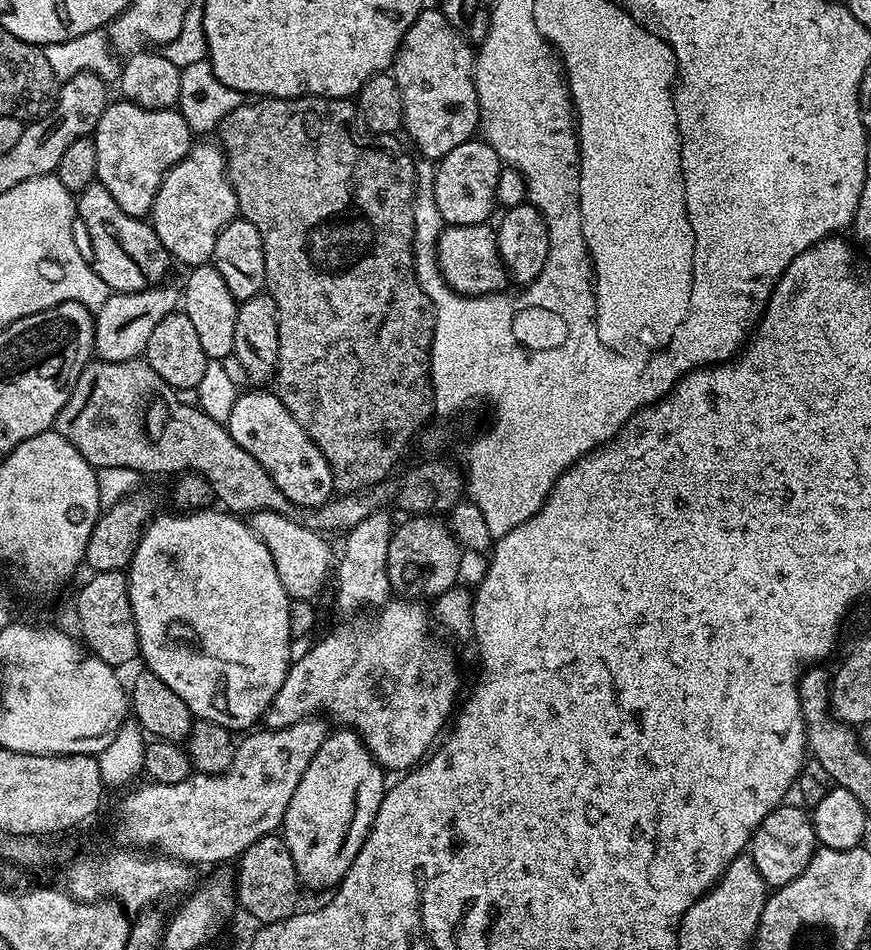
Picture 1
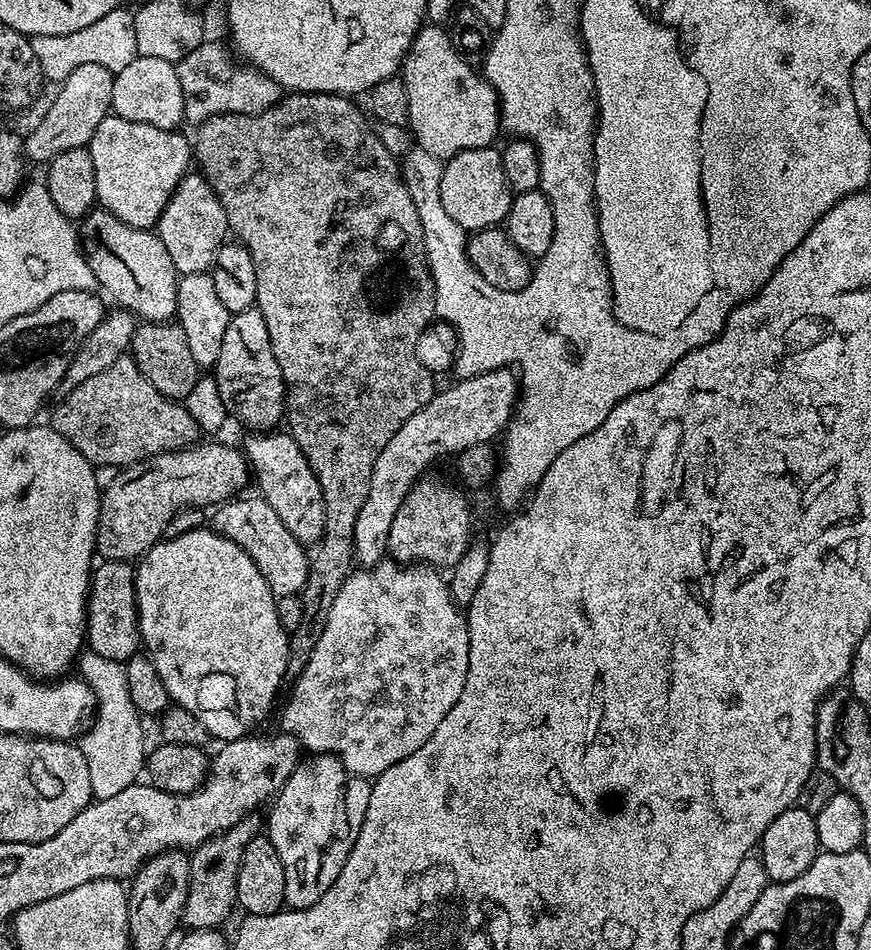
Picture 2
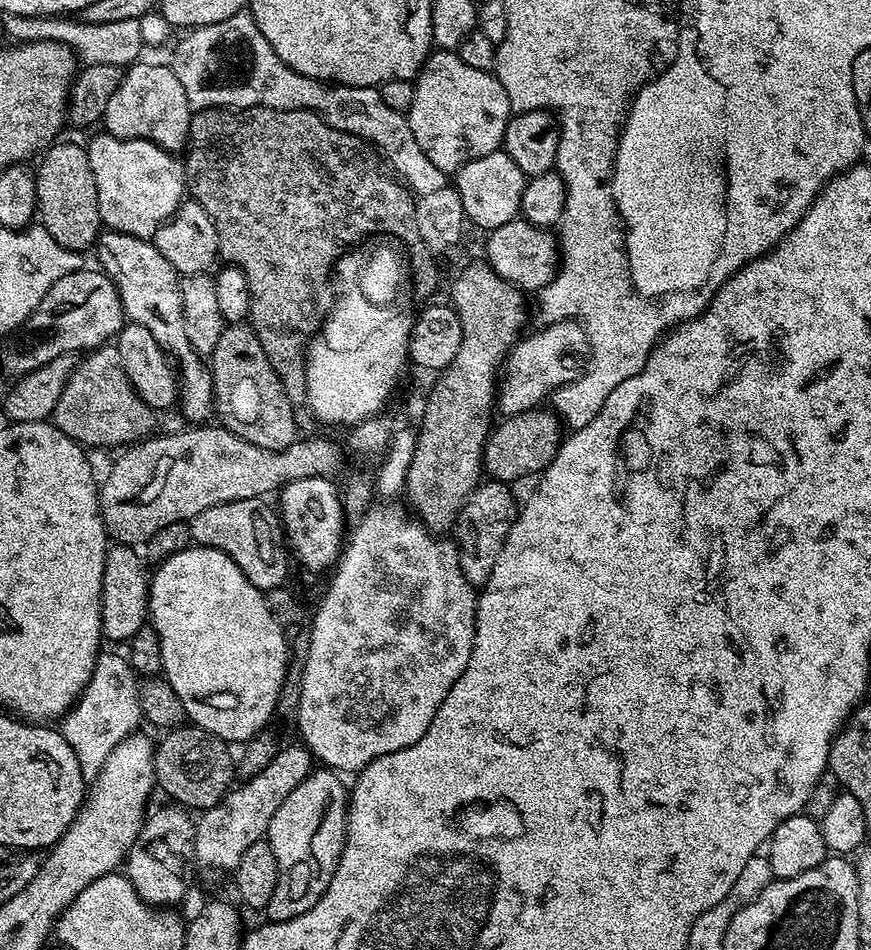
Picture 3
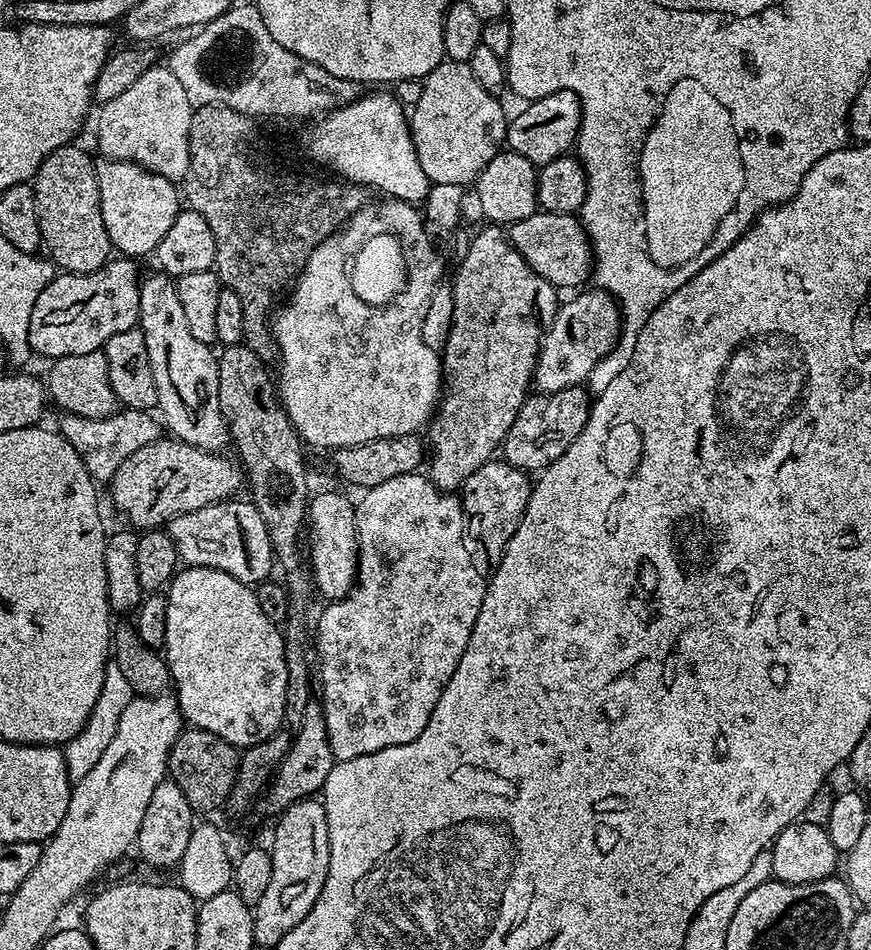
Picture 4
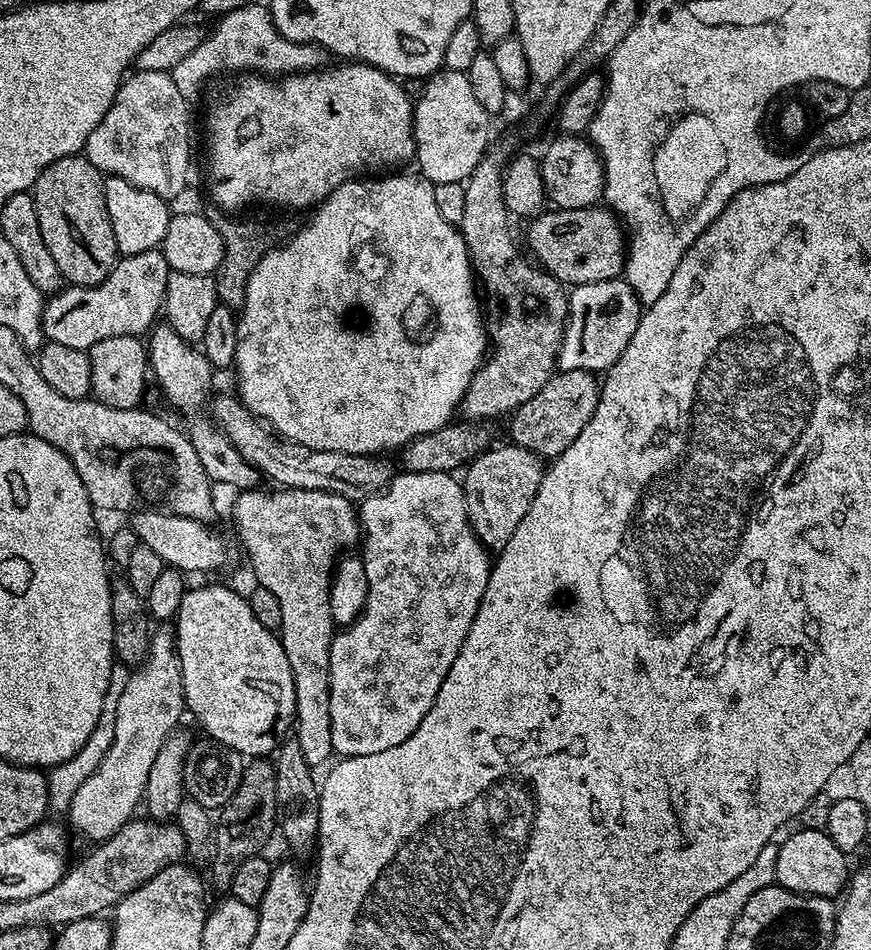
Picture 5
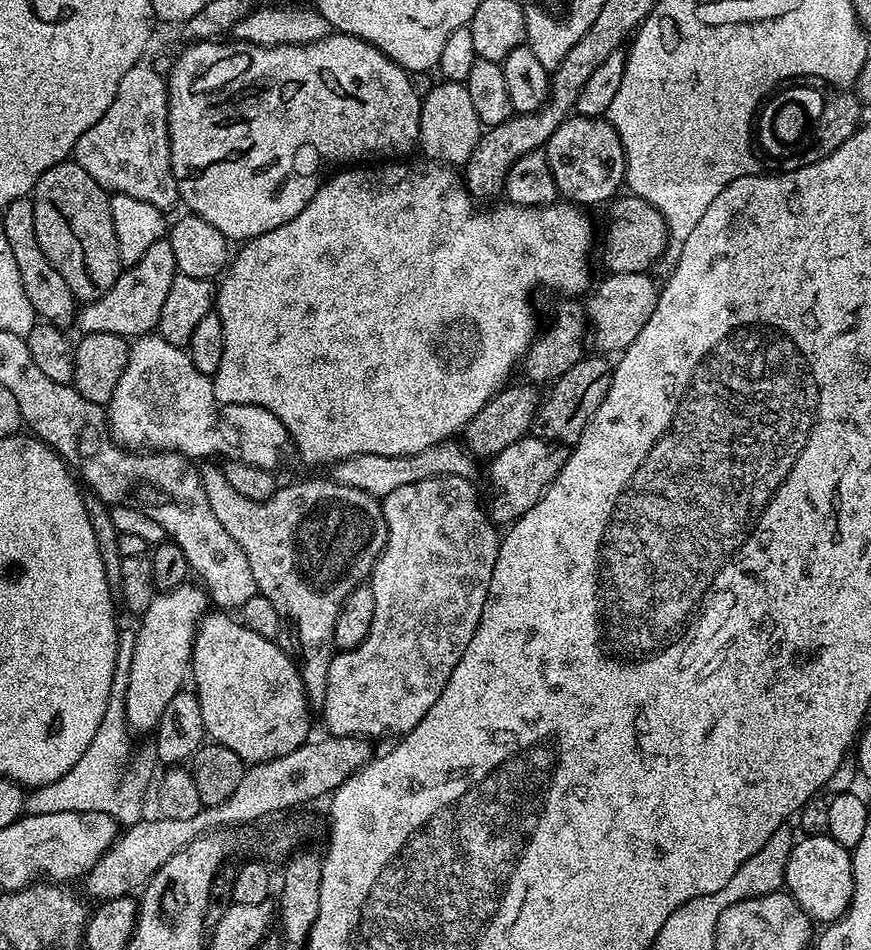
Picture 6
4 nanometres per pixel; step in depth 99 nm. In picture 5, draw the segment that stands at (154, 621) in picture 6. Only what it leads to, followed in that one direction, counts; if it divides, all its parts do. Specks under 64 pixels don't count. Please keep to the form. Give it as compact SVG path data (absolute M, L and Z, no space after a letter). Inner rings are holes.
M171 631L151 633L151 640L149 642L148 654L142 664L139 665L129 675L126 682L126 690L122 690L122 698L118 698L118 714L114 714L114 742L110 742L110 750L106 750L106 758L102 758L102 766L98 766L98 770L86 780L82 782L82 786L78 788L78 794L74 794L74 798L70 802L68 811L66 813L67 819L72 819L72 824L85 836L86 839L92 840L91 842L99 842L108 840L116 831L129 820L137 815L136 807L140 808L142 801L145 799L145 792L147 790L147 774L150 772L150 766L154 763L154 758L158 755L158 750L161 749L162 744L166 742L169 735L177 731L180 720L180 715L185 715L186 705L184 703L184 687L182 686L182 674L180 673L180 659L176 653L176 637Z

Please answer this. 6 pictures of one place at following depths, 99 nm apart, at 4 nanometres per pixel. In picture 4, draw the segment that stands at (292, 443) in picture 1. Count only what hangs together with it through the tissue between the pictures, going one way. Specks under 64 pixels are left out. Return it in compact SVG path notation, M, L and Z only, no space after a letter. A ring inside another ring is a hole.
M320 492L311 497L307 503L306 548L310 553L311 574L317 593L325 596L325 601L340 600L356 585L356 567L360 561L360 547L356 533L356 504L340 492Z

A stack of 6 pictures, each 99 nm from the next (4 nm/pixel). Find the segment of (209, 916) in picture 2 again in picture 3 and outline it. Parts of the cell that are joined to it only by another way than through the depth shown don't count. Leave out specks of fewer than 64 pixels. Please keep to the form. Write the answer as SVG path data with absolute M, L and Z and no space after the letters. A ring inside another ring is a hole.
M293 742L278 754L278 758L274 758L274 762L270 762L270 766L266 766L266 770L262 770L257 776L251 777L241 788L233 787L227 793L223 800L217 804L199 813L196 820L196 837L194 838L194 850L196 851L196 863L201 869L209 868L212 872L228 872L235 873L242 853L249 846L254 846L254 842L265 839L270 826L270 818L274 818L274 814L278 810L278 806L282 806L282 802L286 802L286 798L302 781L314 771L314 757L303 743Z

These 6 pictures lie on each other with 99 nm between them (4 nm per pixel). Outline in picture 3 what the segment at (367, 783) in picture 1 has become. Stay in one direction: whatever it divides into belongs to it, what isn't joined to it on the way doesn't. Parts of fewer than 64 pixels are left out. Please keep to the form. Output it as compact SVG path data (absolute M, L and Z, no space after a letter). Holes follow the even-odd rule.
M314 770L294 791L287 796L286 802L278 806L274 818L270 818L267 842L274 850L274 858L278 858L278 886L274 886L274 898L270 898L266 909L267 919L289 920L298 918L322 898L326 886L330 886L330 878L334 878L334 870L340 861L346 838L346 822L348 821L349 789L344 788L341 777L332 770Z

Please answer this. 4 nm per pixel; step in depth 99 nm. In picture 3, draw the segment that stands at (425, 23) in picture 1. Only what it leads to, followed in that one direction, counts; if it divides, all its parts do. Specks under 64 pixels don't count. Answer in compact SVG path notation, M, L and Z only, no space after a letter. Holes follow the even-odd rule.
M436 50L424 61L414 83L414 102L406 115L415 141L440 170L455 174L466 162L501 151L506 126L514 113L495 74L466 66L456 52Z

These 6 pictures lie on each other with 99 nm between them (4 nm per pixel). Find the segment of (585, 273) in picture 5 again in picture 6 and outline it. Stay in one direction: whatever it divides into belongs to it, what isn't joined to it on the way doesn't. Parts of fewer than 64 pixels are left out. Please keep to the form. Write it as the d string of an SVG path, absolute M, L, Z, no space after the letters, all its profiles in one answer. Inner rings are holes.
M620 194L611 201L612 217L604 228L604 241L599 241L600 260L608 267L608 270L618 274L634 274L635 272L648 272L651 264L664 252L664 247L669 247L668 223L662 218L662 214L650 202L631 194Z

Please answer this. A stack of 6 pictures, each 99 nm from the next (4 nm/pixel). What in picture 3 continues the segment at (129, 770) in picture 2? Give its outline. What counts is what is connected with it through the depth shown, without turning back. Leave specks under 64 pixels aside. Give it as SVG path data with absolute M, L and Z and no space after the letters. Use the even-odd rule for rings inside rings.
M101 651L94 662L94 674L90 674L90 682L82 690L76 703L64 713L58 730L70 742L70 750L74 750L74 758L78 758L78 766L82 766L85 781L91 782L100 773L100 768L110 758L110 752L118 742L133 735L142 724L139 706L138 677L128 665L127 655L116 652Z

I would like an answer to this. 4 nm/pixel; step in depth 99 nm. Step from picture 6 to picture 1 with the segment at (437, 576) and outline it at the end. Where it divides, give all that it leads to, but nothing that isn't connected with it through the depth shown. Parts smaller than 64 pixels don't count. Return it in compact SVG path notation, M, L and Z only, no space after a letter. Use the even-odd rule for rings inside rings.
M412 598L389 599L369 624L336 628L325 640L318 641L305 656L297 655L289 663L286 678L278 694L274 694L272 705L262 717L263 723L268 723L265 725L269 729L288 728L299 720L323 714L329 721L341 720L345 729L357 732L367 746L368 753L389 773L404 774L417 767L429 755L430 749L445 731L453 715L456 691L460 688L456 660L446 645L435 644L428 637L430 612L425 605L423 608L420 604L423 603Z

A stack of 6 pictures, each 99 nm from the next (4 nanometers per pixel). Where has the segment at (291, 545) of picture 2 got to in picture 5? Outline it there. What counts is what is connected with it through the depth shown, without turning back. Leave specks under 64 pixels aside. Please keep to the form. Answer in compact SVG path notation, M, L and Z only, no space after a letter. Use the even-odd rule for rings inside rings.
M141 507L130 516L130 527L142 544L158 553L158 558L170 568L185 574L191 572L216 572L228 564L228 544L203 520L176 516L170 510L155 512L152 508Z

